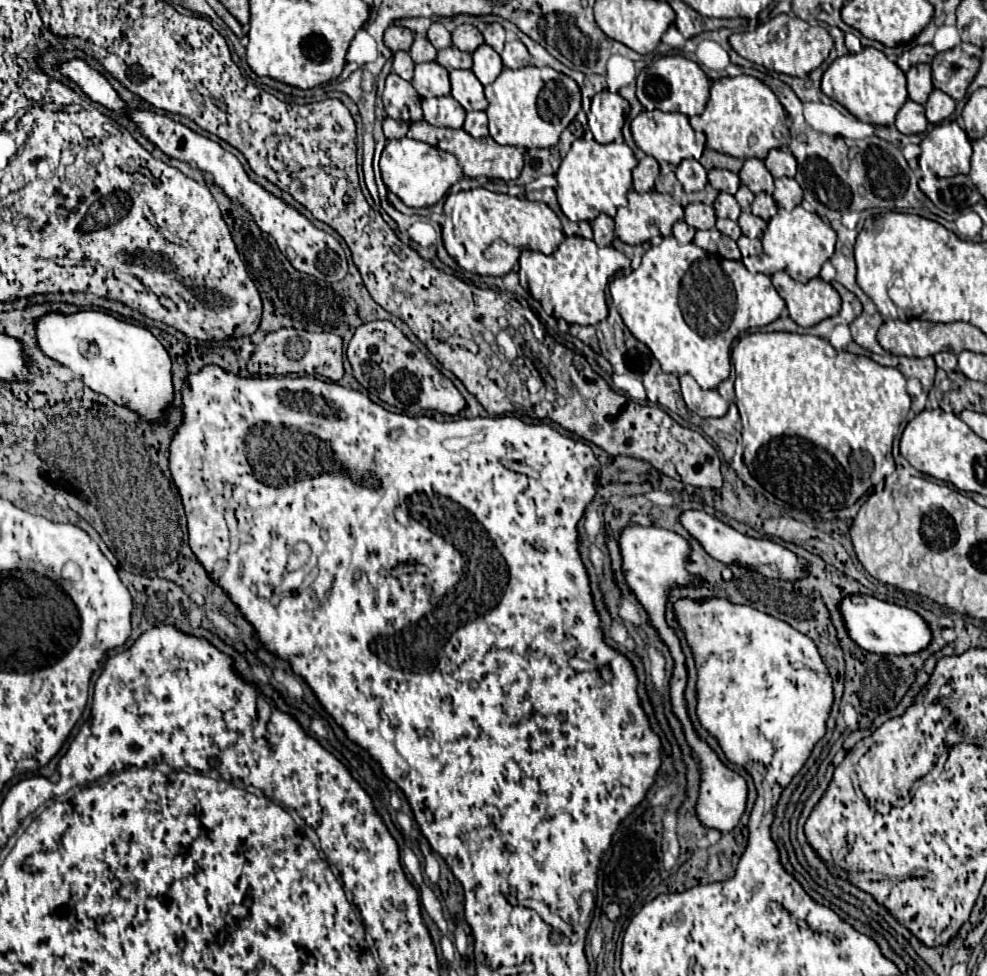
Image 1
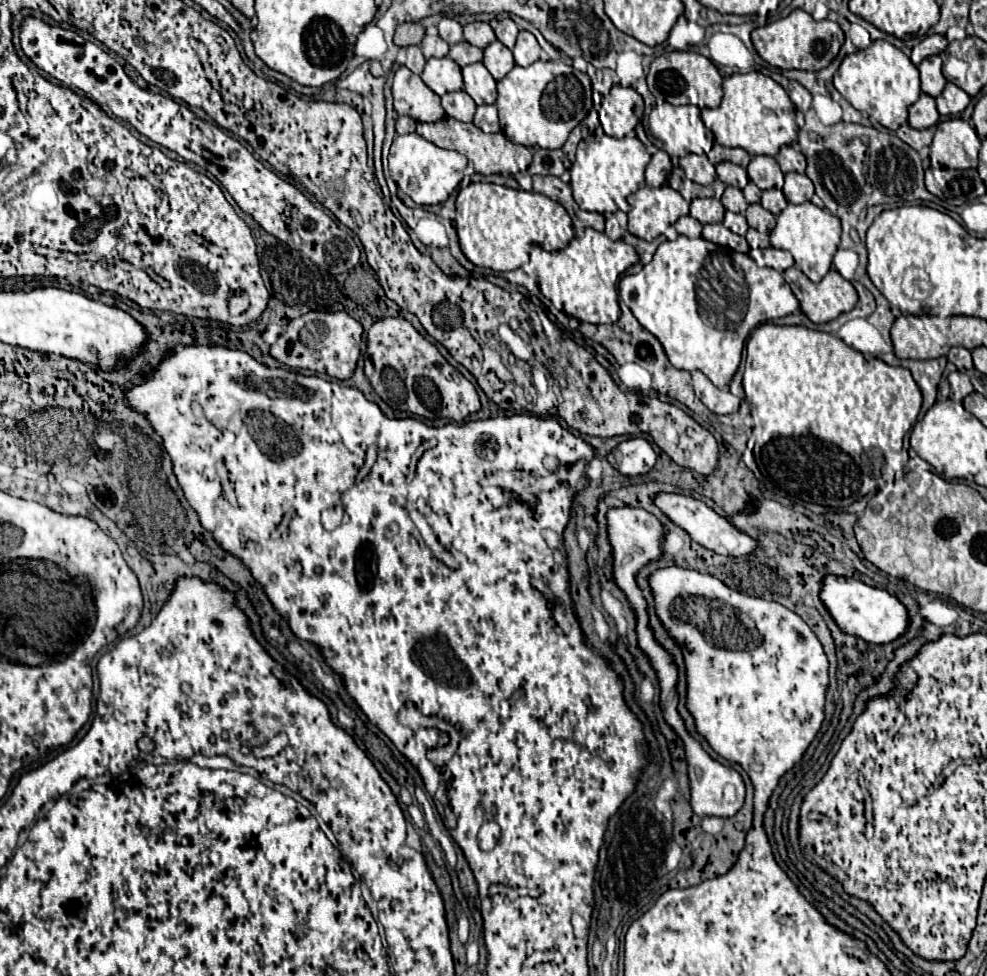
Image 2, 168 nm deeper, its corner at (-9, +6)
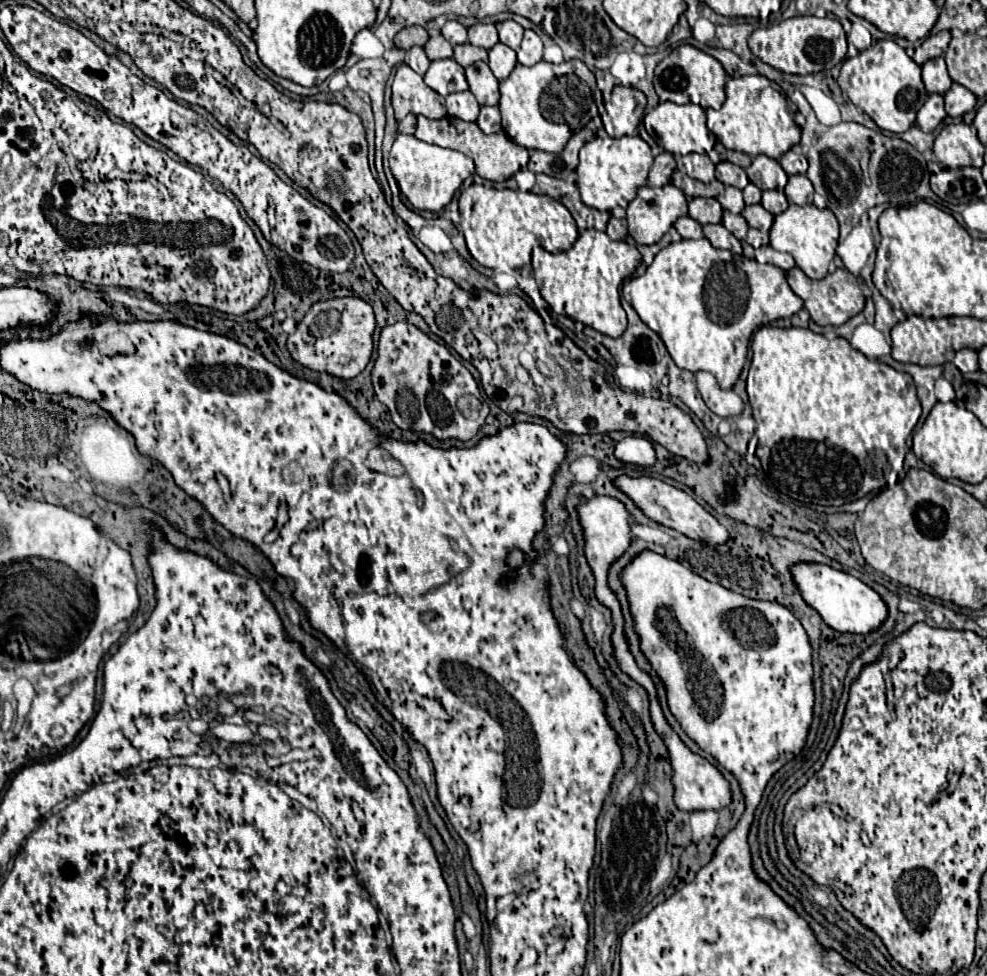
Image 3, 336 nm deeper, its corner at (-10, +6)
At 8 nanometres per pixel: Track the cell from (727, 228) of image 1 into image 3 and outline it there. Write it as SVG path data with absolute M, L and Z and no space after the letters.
M724 210L724 218L722 218L722 224L728 228L728 232L732 232L738 240L744 240L746 238L746 232L748 232L748 224L746 220L740 216L740 214L732 214L728 210Z

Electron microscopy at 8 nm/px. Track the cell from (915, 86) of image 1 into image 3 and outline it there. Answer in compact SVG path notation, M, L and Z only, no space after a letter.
M942 56L928 60L922 66L922 80L930 94L946 94L952 86L952 78L946 72L946 62Z

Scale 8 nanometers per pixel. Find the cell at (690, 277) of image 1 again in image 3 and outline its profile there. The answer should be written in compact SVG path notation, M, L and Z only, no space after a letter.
M706 238L680 240L662 248L642 276L630 278L622 286L622 294L638 312L642 322L660 334L678 368L690 372L710 372L716 376L722 390L730 390L736 384L746 364L748 344L754 330L778 318L794 316L804 304L790 290L786 272L782 268L772 264L758 264L756 260L750 260L742 254L732 254L728 250L718 250Z

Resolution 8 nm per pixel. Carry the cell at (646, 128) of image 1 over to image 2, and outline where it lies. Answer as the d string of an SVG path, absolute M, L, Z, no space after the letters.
M657 104L650 114L641 120L645 132L653 144L665 150L671 158L683 158L687 154L707 154L713 147L714 137L702 122L697 106L673 106Z

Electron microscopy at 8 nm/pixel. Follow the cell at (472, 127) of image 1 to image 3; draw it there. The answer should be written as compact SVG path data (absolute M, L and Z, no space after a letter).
M482 106L476 124L480 126L480 130L482 130L484 134L500 132L502 126L500 126L500 112L498 112L498 106Z

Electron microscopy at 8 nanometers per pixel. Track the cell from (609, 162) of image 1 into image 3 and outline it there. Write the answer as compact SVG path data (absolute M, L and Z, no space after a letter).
M604 128L597 131L594 140L586 142L580 150L580 164L576 168L578 180L576 186L582 194L582 202L596 210L614 210L616 206L626 208L634 198L640 186L646 184L648 170L652 168L650 146L640 136L622 136L618 140L611 138Z

